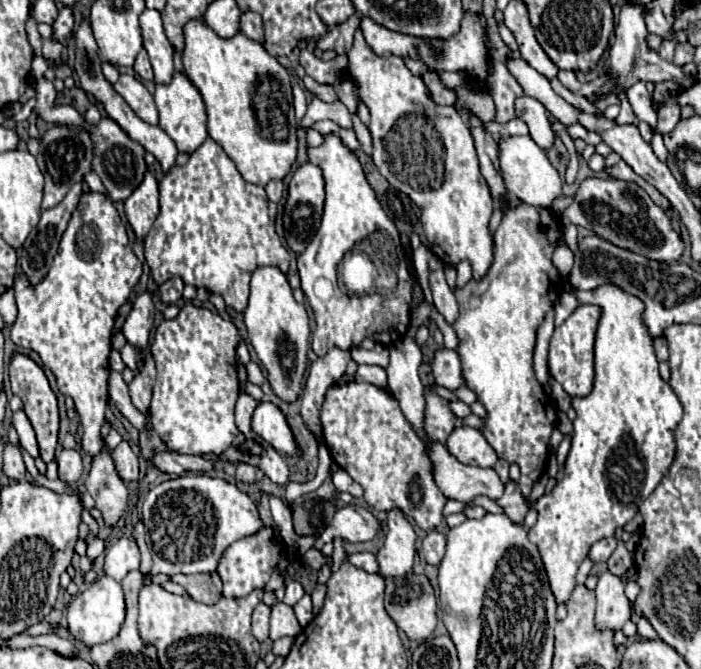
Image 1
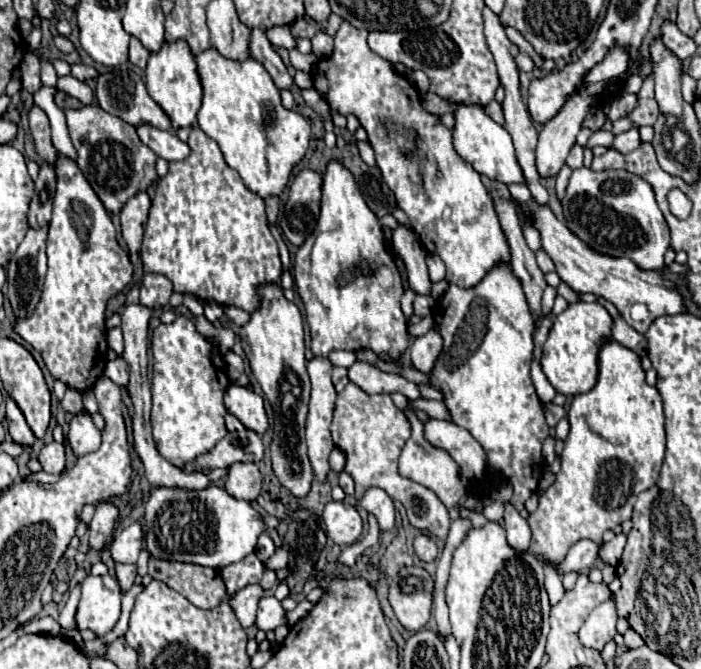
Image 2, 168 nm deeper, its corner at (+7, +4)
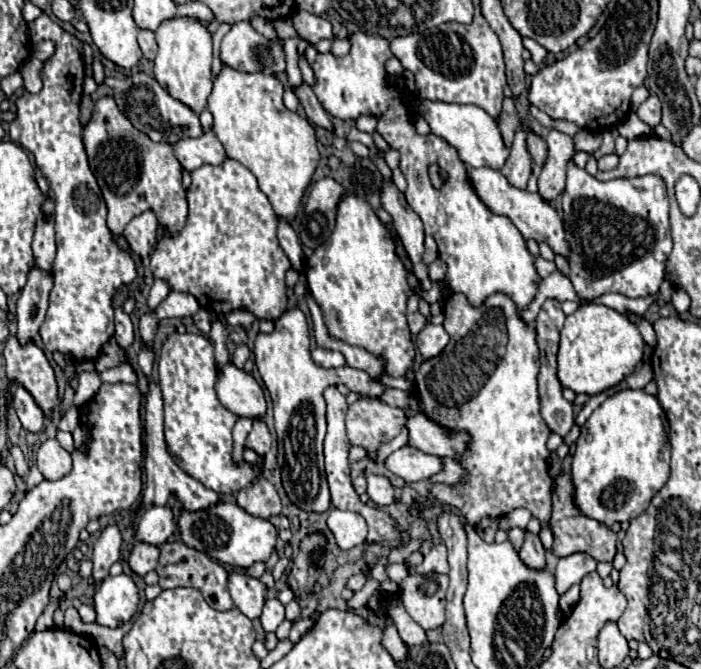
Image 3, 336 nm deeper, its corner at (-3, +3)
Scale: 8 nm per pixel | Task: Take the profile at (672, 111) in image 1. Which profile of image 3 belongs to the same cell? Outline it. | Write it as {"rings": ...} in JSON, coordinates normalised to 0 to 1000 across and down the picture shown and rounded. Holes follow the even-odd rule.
{"rings":[[[927,139],[927,145],[910,160],[907,172],[924,187],[924,190],[936,190],[942,184],[942,175],[944,175],[944,160],[942,160],[942,148],[936,148],[936,142]]]}

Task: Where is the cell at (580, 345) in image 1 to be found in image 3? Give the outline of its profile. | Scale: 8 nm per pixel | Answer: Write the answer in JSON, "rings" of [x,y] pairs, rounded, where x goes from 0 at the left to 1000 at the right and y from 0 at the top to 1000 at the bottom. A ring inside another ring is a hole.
{"rings":[[[827,456],[825,465],[807,474],[807,483],[799,495],[799,522],[796,522],[796,567],[802,578],[816,581],[819,587],[853,590],[884,570],[890,570],[916,537],[919,507],[910,498],[910,489],[899,483],[882,465],[864,456]]]}

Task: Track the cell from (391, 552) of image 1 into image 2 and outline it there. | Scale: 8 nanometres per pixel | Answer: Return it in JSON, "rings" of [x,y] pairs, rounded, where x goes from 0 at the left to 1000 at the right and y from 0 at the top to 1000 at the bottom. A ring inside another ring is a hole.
{"rings":[[[525,729],[514,744],[514,756],[536,771],[542,792],[562,789],[562,753],[545,729]]]}

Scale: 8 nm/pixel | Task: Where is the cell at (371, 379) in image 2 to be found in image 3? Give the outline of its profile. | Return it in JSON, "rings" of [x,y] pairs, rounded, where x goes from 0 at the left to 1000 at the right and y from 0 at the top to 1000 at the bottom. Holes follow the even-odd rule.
{"rings":[[[419,459],[405,465],[391,483],[388,498],[368,498],[362,507],[362,540],[371,555],[371,564],[385,584],[391,602],[391,626],[397,647],[397,695],[402,701],[402,725],[417,752],[434,764],[459,767],[471,758],[471,734],[462,707],[459,659],[465,650],[465,623],[462,623],[462,581],[468,575],[491,572],[499,584],[519,593],[542,593],[553,578],[531,567],[516,552],[485,549],[485,552],[459,552],[442,534],[442,492],[437,471]]]}

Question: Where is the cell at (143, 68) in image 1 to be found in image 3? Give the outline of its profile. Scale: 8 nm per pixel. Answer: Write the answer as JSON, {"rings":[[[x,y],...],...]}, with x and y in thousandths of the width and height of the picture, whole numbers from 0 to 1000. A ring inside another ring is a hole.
{"rings":[[[200,46],[197,49],[197,67],[200,67],[200,73],[211,91],[223,88],[223,58],[217,46]]]}

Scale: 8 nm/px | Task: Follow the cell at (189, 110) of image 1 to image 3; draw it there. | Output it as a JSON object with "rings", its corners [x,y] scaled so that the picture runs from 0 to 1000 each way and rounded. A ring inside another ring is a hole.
{"rings":[[[248,25],[234,31],[223,46],[225,82],[220,91],[223,121],[257,154],[268,157],[280,172],[294,163],[302,139],[302,52],[288,31],[271,25]]]}

